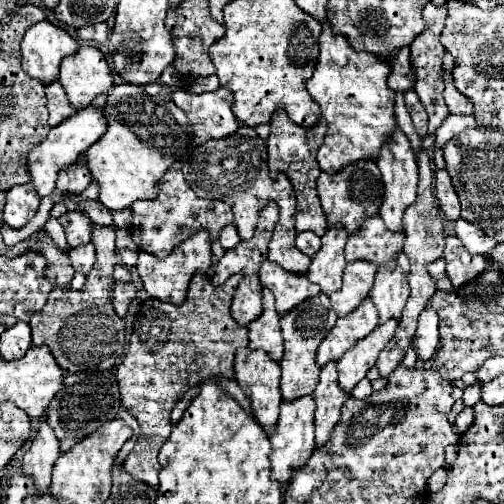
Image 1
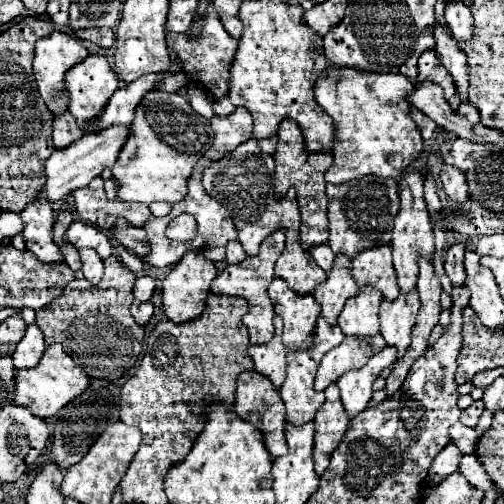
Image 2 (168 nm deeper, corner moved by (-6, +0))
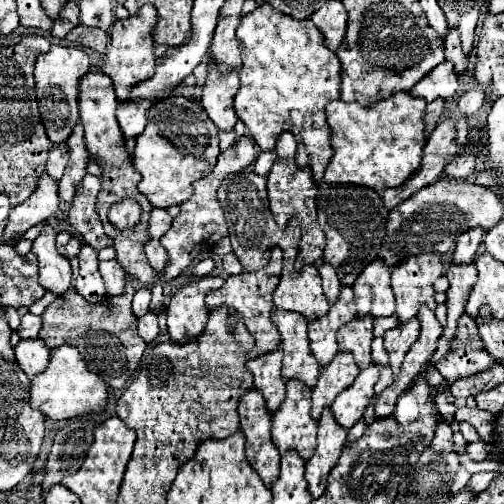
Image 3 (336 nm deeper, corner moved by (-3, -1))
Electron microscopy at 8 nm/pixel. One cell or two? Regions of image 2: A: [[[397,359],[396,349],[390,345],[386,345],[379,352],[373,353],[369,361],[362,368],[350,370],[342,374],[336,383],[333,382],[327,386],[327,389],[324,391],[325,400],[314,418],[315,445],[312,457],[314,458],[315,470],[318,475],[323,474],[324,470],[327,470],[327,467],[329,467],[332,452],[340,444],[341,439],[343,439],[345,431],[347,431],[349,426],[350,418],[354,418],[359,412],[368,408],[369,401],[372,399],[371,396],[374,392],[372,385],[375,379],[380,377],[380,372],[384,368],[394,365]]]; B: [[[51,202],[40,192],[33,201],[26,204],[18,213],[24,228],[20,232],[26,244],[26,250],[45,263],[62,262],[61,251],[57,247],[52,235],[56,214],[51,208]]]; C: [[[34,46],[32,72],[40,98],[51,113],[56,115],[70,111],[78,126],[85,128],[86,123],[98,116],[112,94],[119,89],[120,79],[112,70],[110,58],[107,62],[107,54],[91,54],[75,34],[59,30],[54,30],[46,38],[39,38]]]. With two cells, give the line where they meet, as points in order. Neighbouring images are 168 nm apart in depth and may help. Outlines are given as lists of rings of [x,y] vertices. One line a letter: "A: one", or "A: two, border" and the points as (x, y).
A: two, border (336, 382), (340, 402), (349, 419)
B: one
C: two, border (90, 53), (81, 61), (76, 62), (63, 77), (68, 110)

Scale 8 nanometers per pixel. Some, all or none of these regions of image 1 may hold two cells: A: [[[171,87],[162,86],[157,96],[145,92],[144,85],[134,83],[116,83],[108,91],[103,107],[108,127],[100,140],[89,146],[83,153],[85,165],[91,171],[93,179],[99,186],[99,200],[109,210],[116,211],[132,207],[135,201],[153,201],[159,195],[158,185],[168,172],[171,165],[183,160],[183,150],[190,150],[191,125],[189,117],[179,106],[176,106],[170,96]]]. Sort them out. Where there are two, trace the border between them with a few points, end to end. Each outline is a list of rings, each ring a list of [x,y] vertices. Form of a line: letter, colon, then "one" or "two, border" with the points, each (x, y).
A: one

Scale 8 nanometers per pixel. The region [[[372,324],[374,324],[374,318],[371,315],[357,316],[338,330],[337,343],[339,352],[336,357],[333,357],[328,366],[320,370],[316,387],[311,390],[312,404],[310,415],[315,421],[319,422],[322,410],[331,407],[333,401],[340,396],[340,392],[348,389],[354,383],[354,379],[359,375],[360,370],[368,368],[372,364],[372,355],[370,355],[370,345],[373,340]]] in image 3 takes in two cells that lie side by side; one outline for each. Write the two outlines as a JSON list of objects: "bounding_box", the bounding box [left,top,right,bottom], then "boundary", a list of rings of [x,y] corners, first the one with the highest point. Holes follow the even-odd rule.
[{"bounding_box":[338,315,374,369],"boundary":[[[371,315],[357,316],[338,330],[339,352],[352,354],[356,366],[360,369],[368,368],[373,362],[372,355],[370,355],[370,345],[373,340],[372,324],[374,324],[374,318]]]},{"bounding_box":[311,352,360,422],"boundary":[[[338,352],[331,363],[320,370],[316,387],[311,390],[312,419],[319,422],[322,410],[331,407],[333,401],[340,396],[340,392],[354,383],[360,370],[352,354],[347,352]]]}]

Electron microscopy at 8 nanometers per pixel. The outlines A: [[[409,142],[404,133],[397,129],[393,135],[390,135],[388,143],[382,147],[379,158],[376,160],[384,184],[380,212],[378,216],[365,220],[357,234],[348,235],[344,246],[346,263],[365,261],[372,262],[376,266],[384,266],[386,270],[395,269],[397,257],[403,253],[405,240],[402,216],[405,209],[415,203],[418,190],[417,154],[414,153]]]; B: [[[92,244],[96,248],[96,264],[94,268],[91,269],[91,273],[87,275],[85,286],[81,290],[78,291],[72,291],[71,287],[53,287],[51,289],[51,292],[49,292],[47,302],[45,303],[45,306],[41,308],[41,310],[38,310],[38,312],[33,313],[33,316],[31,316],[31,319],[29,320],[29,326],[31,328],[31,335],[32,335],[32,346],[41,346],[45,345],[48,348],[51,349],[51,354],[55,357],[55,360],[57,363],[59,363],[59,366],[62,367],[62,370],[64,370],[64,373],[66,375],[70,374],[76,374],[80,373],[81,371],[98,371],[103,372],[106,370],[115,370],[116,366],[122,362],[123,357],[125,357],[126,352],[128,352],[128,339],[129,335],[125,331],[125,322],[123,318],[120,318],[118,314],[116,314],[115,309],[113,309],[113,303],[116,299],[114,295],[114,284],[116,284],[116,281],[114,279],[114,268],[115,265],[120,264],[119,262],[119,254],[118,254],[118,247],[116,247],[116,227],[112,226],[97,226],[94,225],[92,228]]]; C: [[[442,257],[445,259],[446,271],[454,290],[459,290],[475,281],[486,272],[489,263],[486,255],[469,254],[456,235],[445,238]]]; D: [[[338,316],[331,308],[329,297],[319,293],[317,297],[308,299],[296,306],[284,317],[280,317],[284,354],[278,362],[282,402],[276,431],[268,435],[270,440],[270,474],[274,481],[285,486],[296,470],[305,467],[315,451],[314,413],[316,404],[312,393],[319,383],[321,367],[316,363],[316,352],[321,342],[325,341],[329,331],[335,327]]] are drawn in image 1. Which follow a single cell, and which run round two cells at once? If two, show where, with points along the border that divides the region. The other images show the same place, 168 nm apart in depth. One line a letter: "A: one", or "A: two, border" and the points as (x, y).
A: two, border (379, 214), (381, 220), (389, 229), (403, 233)
B: one
C: one
D: two, border (311, 395), (305, 394), (293, 401), (282, 401)

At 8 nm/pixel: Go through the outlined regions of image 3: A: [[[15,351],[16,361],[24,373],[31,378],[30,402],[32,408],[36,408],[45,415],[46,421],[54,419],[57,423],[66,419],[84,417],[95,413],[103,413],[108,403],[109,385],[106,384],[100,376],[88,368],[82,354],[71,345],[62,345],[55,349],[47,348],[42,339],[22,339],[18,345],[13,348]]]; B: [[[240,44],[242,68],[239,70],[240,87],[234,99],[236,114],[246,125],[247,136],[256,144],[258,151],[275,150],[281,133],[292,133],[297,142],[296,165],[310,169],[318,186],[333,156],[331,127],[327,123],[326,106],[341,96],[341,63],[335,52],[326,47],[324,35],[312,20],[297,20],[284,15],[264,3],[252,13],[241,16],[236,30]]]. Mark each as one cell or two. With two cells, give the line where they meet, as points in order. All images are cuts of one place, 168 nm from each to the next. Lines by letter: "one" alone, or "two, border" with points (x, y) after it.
A: two, border (51, 350), (44, 370), (31, 378)
B: one

